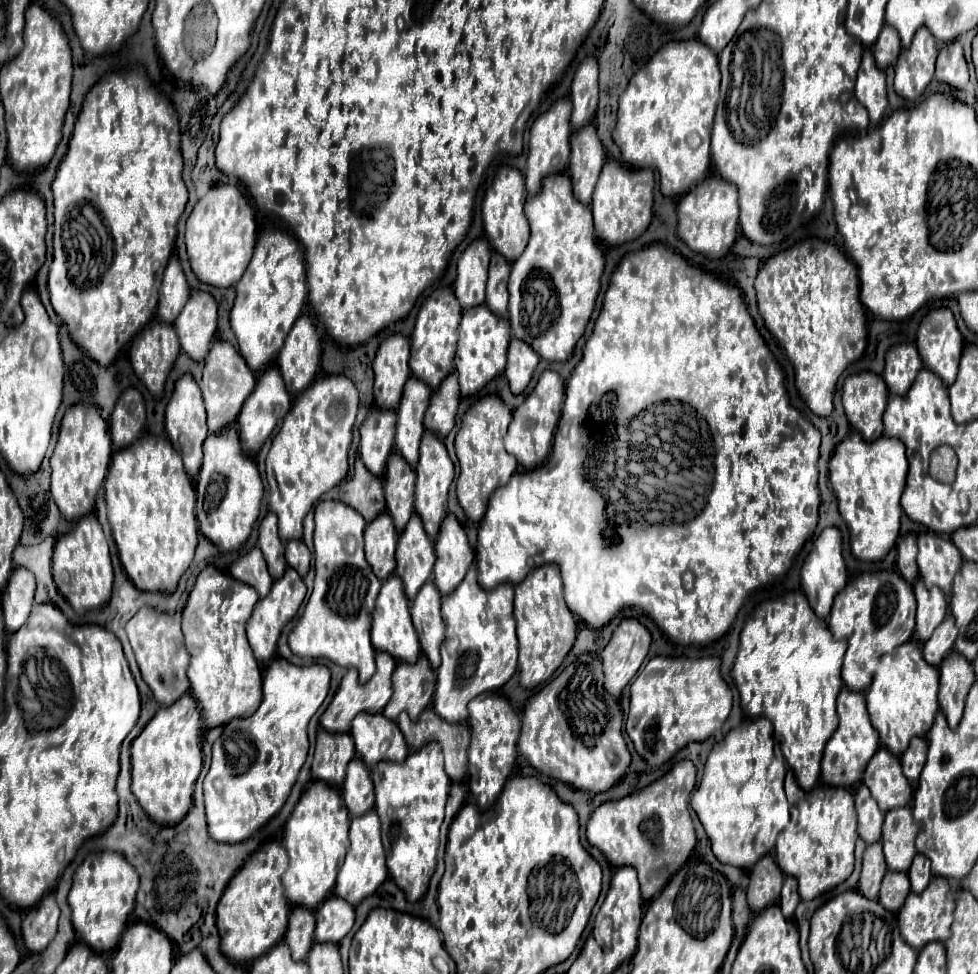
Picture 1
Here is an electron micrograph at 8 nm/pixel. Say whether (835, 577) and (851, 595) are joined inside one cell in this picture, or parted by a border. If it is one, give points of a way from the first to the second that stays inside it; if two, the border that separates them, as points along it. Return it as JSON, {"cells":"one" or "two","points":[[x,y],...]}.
{"cells":"two","points":[[827,620],[834,598],[845,588],[849,577]]}

